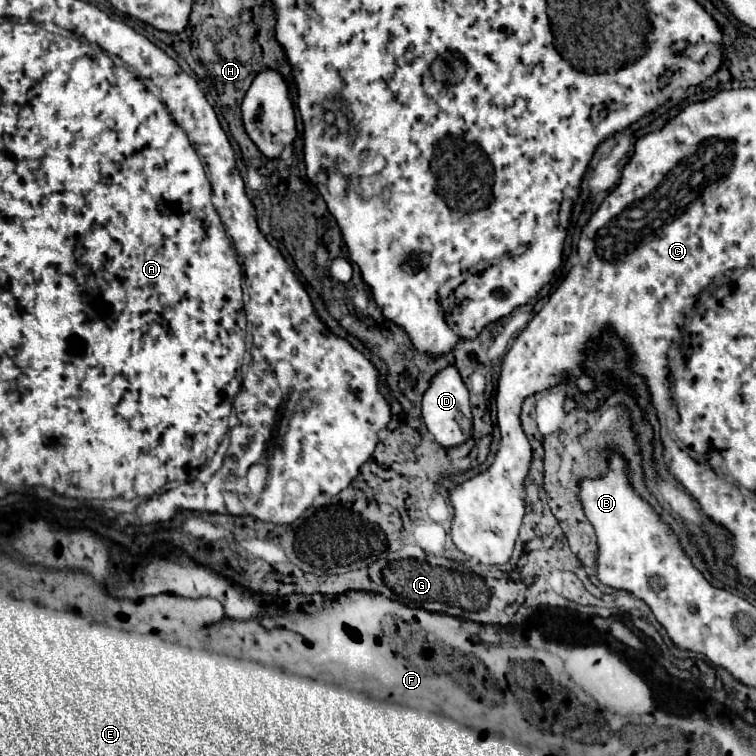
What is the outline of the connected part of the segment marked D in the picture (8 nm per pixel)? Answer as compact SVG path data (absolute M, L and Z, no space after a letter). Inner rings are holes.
M447 365L445 369L437 371L431 377L431 383L429 383L427 391L423 393L423 421L429 429L429 433L433 435L433 439L443 447L455 447L471 435L473 417L471 417L471 405L469 405L469 391L455 365ZM461 417L465 417L465 433L459 427Z

